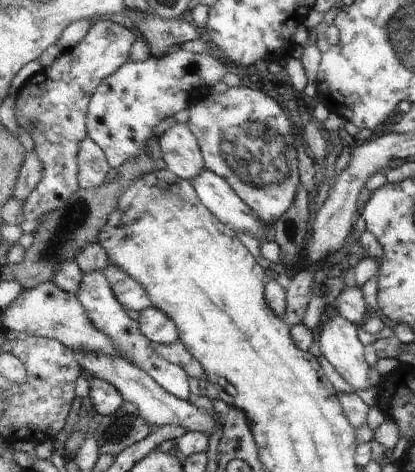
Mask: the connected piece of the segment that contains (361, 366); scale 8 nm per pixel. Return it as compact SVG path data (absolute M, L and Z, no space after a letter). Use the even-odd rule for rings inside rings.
M338 312L335 316L329 316L329 318L325 316L317 335L322 355L335 366L337 374L341 378L345 378L355 392L376 385L375 382L371 381L371 374L369 374L372 366L365 362L365 346L359 340L360 334L361 327L354 322L349 322Z

